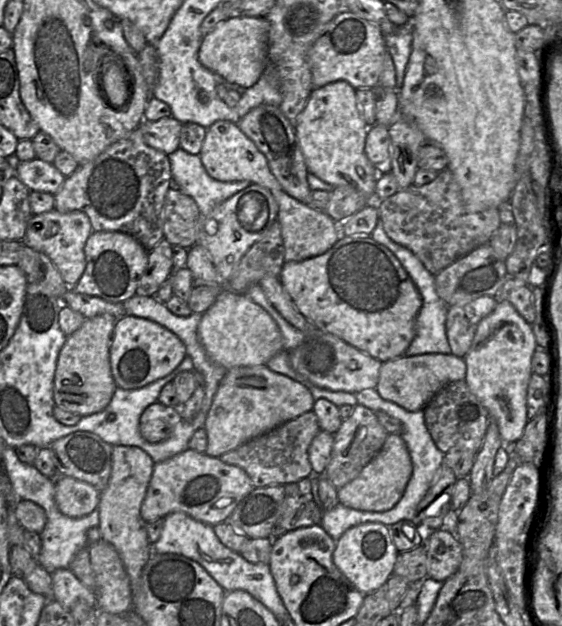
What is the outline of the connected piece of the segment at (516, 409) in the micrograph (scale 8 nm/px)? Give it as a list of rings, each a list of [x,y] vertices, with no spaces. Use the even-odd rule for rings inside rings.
[[[498,301],[495,309],[477,325],[467,354],[464,381],[487,409],[489,418],[498,426],[504,443],[516,442],[527,424],[527,389],[532,375],[531,360],[537,349],[531,324],[506,301]]]

